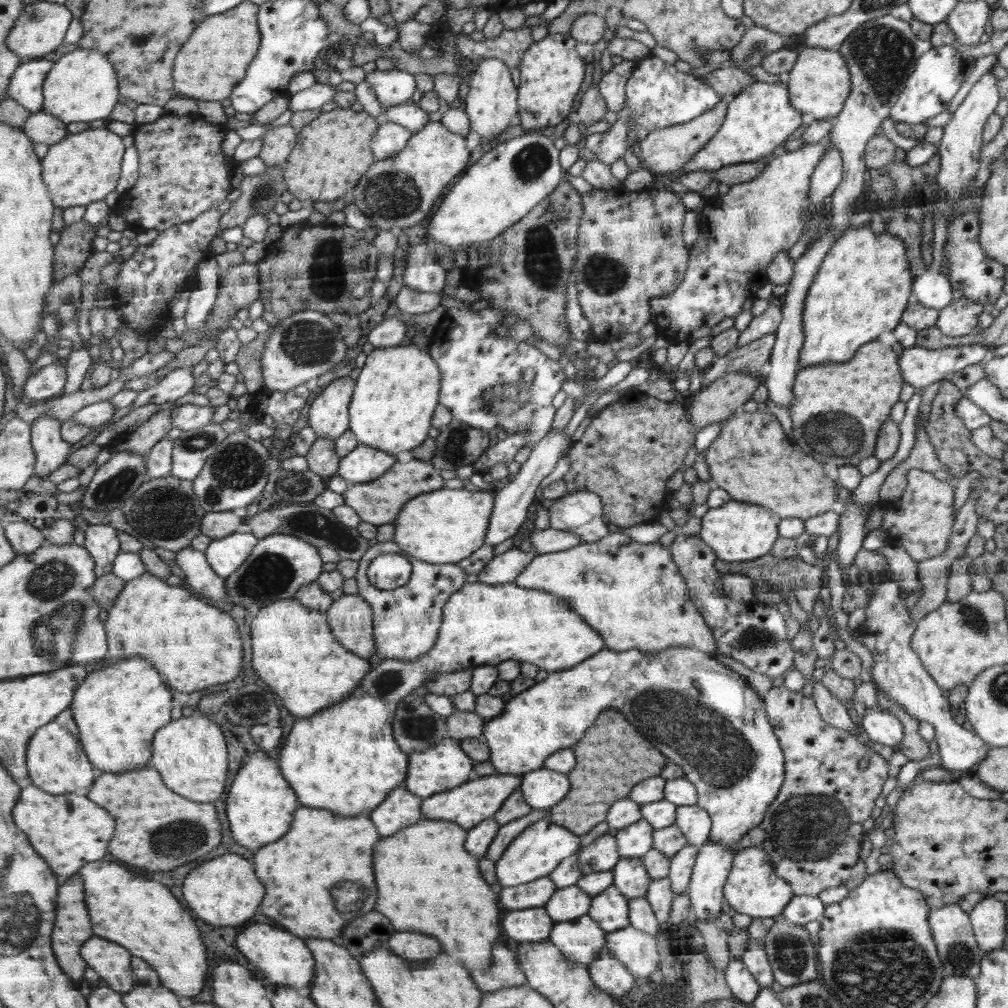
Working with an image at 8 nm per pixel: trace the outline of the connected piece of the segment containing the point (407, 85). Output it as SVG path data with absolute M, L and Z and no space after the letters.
M375 70L365 75L372 84L374 94L383 108L404 104L408 98L418 96L415 75L404 70Z

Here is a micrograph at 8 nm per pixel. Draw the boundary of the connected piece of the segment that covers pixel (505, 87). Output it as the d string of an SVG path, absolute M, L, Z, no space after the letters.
M485 58L474 68L465 98L465 111L470 119L471 132L478 133L482 141L492 141L508 126L512 114L516 114L516 86L510 80L510 70L499 58Z

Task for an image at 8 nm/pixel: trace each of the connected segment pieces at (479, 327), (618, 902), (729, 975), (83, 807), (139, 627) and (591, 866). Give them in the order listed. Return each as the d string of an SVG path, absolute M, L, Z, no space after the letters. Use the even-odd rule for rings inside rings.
M448 294L441 296L441 304L445 313L434 330L429 349L430 355L438 358L437 366L442 366L442 405L451 410L454 420L474 428L490 431L498 427L509 433L528 430L529 440L515 459L522 465L528 461L534 446L552 429L554 412L557 412L552 398L567 380L560 362L546 360L542 352L516 352L520 343L514 338L493 335L501 319L506 317L504 310L474 311L469 303ZM526 369L534 372L535 382L531 386L526 386L524 380Z
M617 887L606 889L604 893L593 896L587 915L597 922L602 922L602 930L611 933L631 926L628 924L628 900Z
M731 958L725 968L725 981L734 999L749 1005L760 992L761 986L741 959Z
M32 784L22 792L22 802L14 814L18 826L30 834L36 850L54 866L58 876L62 874L63 880L88 862L102 860L110 852L110 842L116 836L116 818L104 806L82 796L82 792L56 795Z
M148 572L140 578L136 578L131 581L127 581L126 588L118 597L116 605L112 608L112 611L107 614L106 619L107 629L110 630L110 656L116 658L116 660L122 660L122 658L134 658L134 656L142 656L142 658L150 658L156 662L158 670L162 670L162 674L168 676L168 682L182 690L182 692L196 692L196 690L202 690L202 688L208 688L208 686L214 686L214 684L220 684L220 682L234 682L240 674L242 674L242 662L244 654L242 654L242 632L240 630L240 622L236 622L236 616L230 616L226 612L222 612L220 608L216 606L210 606L199 597L194 596L194 590L188 589L184 585L172 586L168 584L166 580L162 580L161 577L153 575Z
M606 834L578 852L578 869L582 875L612 871L618 862L616 838Z

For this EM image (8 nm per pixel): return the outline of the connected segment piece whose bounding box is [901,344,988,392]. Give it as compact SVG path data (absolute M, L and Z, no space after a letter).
M974 344L938 350L914 346L902 353L902 374L914 391L923 392L930 384L980 363L987 352L984 346Z

